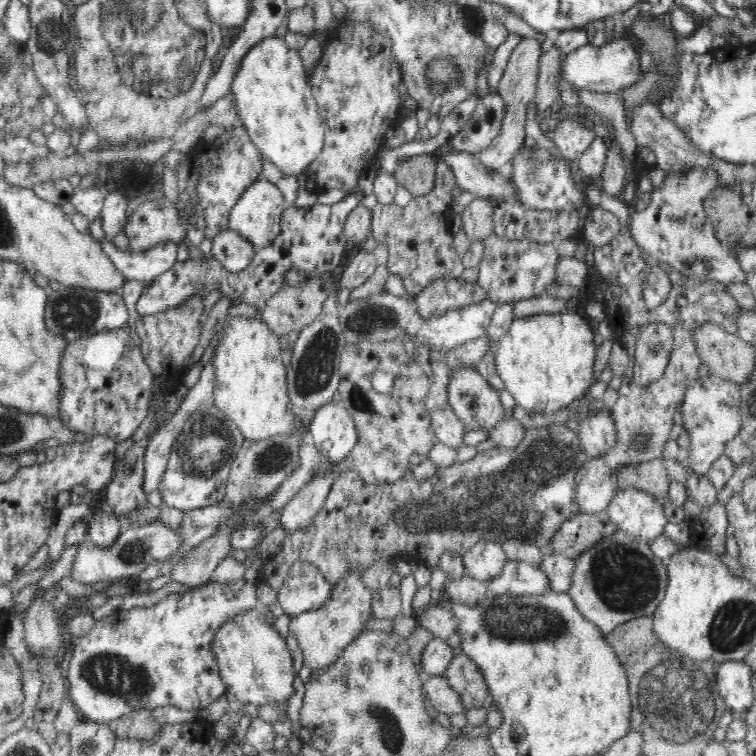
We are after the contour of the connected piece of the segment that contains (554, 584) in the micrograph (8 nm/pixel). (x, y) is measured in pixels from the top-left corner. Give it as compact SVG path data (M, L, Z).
M564 554L544 555L538 569L546 573L550 581L550 591L568 593L572 584L574 560Z

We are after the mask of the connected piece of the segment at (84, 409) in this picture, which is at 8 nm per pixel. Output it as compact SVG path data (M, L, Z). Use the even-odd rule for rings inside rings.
M125 328L69 339L60 364L58 418L75 434L106 436L117 444L131 438L147 416L155 376L146 365L137 339Z

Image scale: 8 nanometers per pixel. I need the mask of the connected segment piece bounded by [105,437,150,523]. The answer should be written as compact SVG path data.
M142 438L134 443L123 458L115 460L115 467L110 482L106 485L106 505L112 508L113 516L123 523L124 516L130 511L150 505L143 491L141 482L145 471L145 451L149 438Z

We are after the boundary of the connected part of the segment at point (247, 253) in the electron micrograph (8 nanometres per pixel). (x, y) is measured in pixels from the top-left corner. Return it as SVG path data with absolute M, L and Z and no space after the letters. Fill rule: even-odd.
M230 228L216 234L211 238L211 242L211 256L232 273L246 270L256 252L256 248L248 239Z

